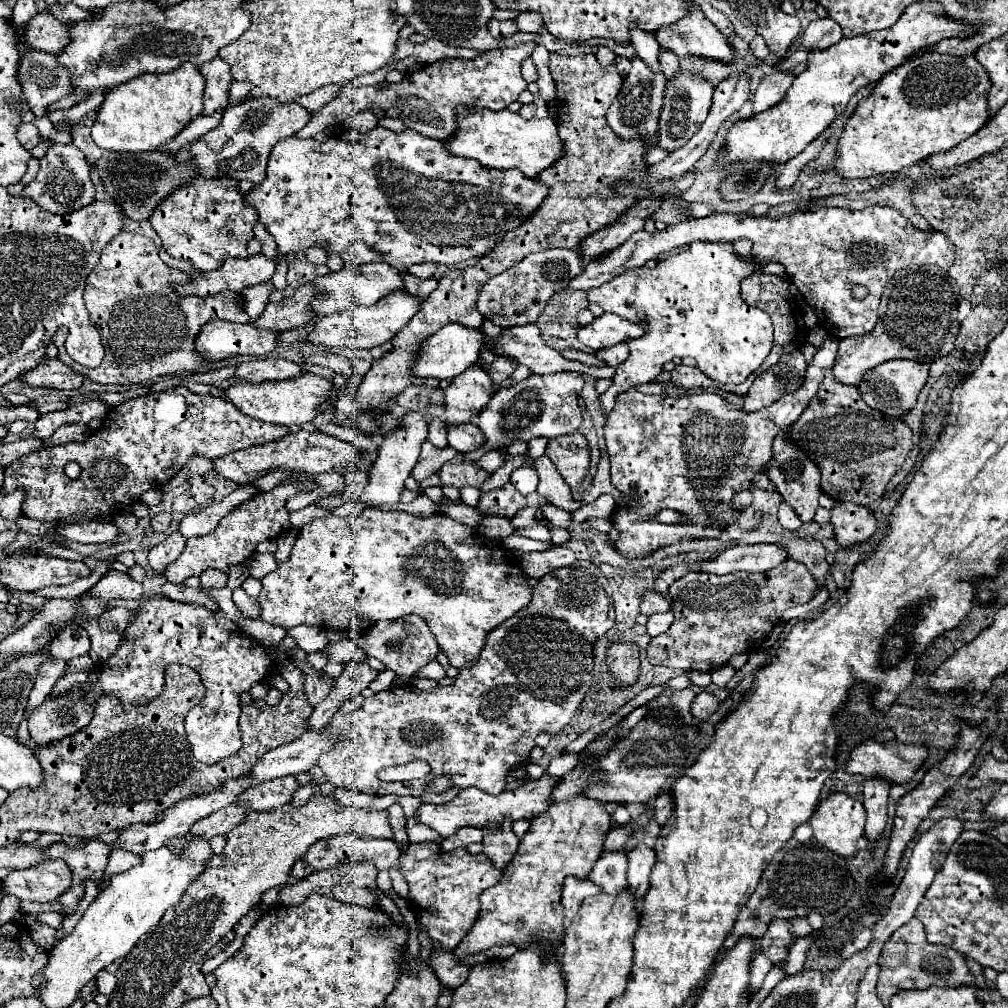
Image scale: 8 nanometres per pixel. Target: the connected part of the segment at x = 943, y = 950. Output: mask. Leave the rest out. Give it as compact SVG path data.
M915 917L903 927L899 927L885 943L883 953L879 955L879 967L881 975L877 981L877 995L883 1001L889 1001L891 995L895 995L899 989L927 989L929 985L957 987L963 983L975 985L975 977L969 973L963 955L955 949L949 949L947 945L929 943L925 939L921 921L917 921Z

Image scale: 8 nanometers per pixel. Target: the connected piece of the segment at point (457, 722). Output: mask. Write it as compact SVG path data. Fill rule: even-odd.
M591 561L559 567L551 571L549 577L539 579L539 583L533 587L533 599L525 609L517 611L509 621L489 631L481 657L473 665L459 669L455 683L437 685L431 690L419 690L411 685L409 687L413 689L405 691L409 693L403 693L405 688L395 685L381 691L381 697L357 695L345 701L345 707L337 709L325 727L329 735L337 737L337 741L317 759L317 767L325 773L327 781L337 787L363 791L369 795L417 795L425 803L435 805L451 801L465 787L487 789L487 793L503 793L507 773L529 761L531 749L535 747L535 737L543 731L559 733L573 719L593 683L593 645L613 625L615 609L611 585L601 569ZM415 759L429 763L431 771L425 775L425 779L387 783L377 777L381 769L405 765ZM435 775L451 775L453 789L447 793L427 791L427 783Z

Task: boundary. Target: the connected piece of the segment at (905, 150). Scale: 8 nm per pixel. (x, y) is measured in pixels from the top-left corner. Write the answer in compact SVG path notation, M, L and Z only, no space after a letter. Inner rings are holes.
M923 53L911 57L905 65L885 73L875 89L857 105L855 113L845 121L843 133L837 141L835 171L841 177L873 177L881 173L901 171L915 165L927 155L947 151L987 123L987 93L989 77L973 55L953 57L939 53Z

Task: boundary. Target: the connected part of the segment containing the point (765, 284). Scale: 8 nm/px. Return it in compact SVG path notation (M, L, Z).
M755 271L753 275L749 275L749 277L745 277L741 281L740 295L747 305L755 305L755 307L763 309L771 317L771 321L775 325L775 343L773 343L773 349L769 353L769 359L765 361L765 365L761 369L767 369L767 367L775 365L781 355L785 355L789 351L795 351L795 349L801 349L805 345L805 341L807 341L807 327L803 323L803 315L799 313L799 307L797 307L795 299L789 293L787 279Z

